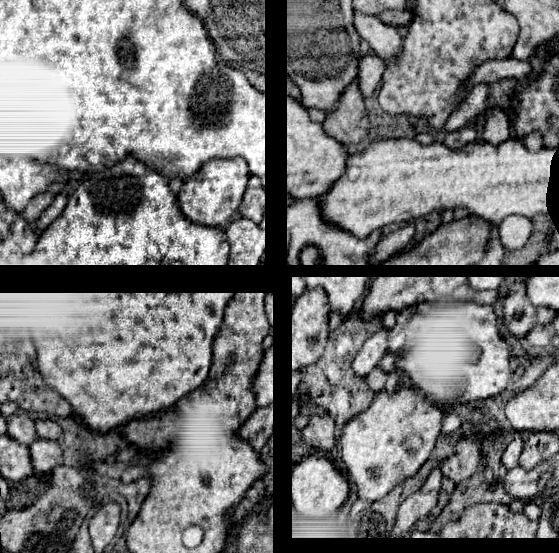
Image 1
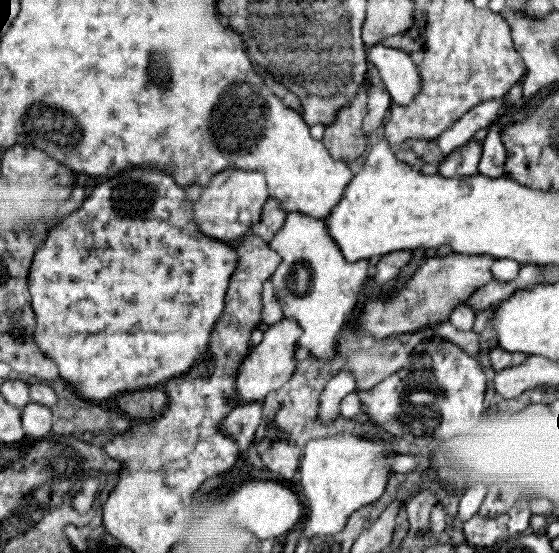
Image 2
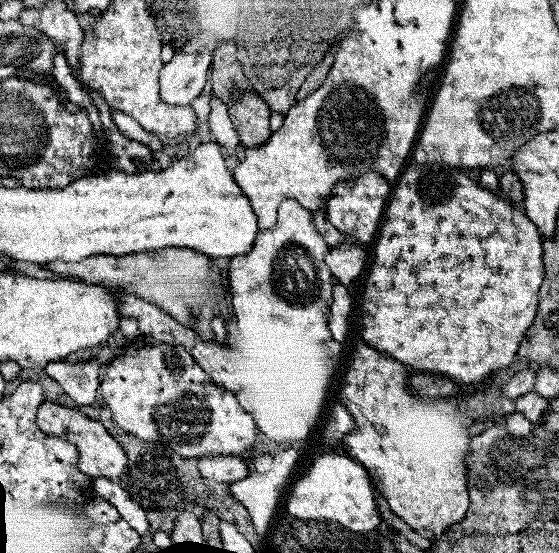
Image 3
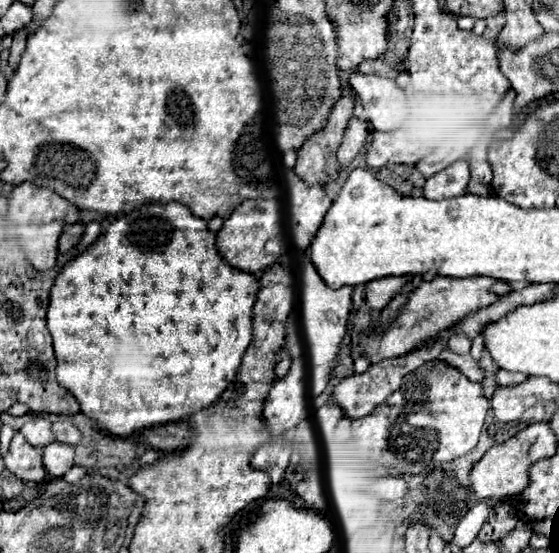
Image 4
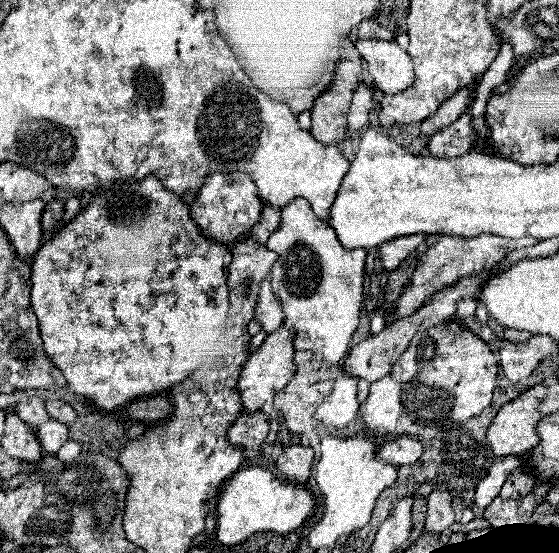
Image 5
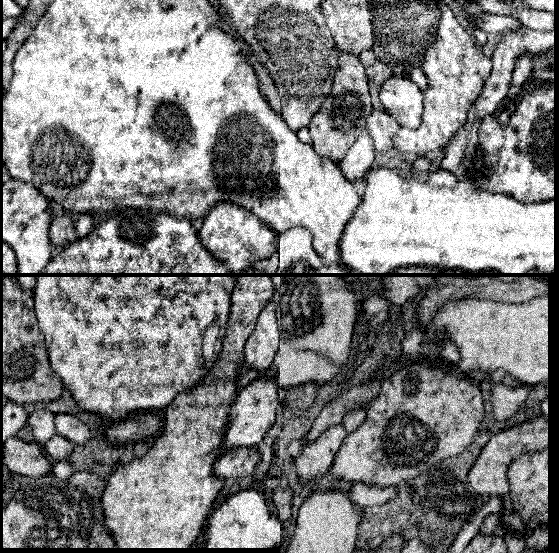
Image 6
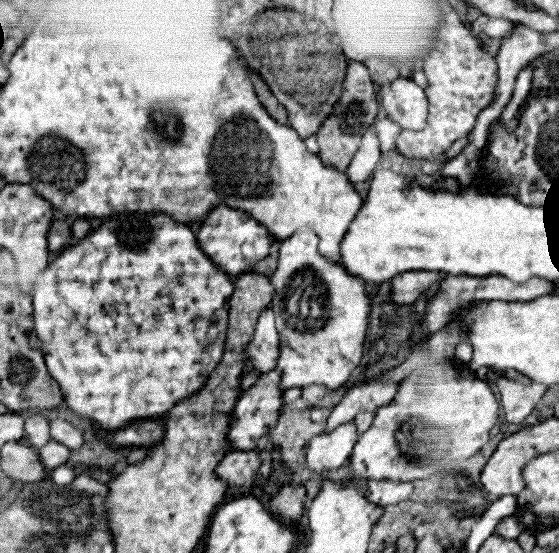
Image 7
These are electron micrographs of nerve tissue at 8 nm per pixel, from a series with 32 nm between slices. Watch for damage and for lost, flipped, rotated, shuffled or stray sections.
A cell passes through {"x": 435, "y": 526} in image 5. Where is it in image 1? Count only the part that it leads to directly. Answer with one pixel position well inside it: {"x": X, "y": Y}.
{"x": 462, "y": 465}

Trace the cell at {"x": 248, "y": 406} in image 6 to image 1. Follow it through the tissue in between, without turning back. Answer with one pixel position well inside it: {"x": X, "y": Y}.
{"x": 302, "y": 342}

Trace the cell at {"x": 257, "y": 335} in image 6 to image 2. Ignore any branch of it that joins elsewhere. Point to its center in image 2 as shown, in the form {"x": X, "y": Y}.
{"x": 272, "y": 313}

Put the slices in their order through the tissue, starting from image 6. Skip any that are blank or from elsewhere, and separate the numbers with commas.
6, 7, 3, 5, 4, 2, 1

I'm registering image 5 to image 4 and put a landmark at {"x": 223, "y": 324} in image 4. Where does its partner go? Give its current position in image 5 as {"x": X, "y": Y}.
{"x": 201, "y": 296}

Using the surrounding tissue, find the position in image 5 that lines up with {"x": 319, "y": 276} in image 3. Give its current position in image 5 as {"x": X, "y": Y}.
{"x": 280, "y": 271}

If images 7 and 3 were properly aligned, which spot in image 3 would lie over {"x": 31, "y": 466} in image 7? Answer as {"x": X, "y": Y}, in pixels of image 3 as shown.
{"x": 553, "y": 415}

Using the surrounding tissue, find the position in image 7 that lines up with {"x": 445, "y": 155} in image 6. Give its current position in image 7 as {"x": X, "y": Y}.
{"x": 450, "y": 159}

